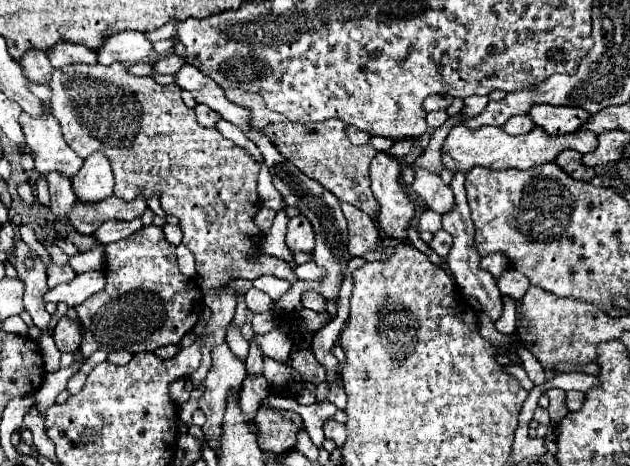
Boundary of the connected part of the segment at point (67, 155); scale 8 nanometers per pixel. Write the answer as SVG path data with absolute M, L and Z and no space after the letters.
M23 113L19 121L25 131L27 147L33 151L35 169L41 175L57 171L63 177L71 179L83 167L83 159L77 157L75 151L71 151L53 115L31 117Z

